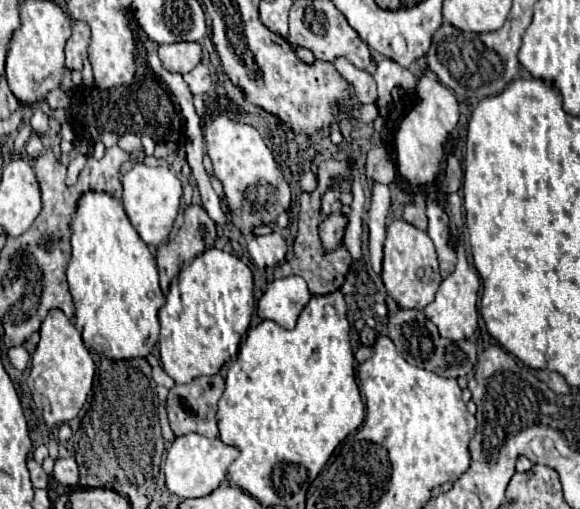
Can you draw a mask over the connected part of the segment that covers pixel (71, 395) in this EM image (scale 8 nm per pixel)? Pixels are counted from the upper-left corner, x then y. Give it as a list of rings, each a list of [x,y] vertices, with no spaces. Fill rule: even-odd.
[[[52,309],[40,327],[40,343],[32,355],[32,369],[28,375],[28,389],[32,391],[32,397],[38,409],[42,411],[48,427],[72,421],[78,415],[78,411],[88,399],[88,393],[92,391],[94,373],[96,365],[88,349],[84,347],[78,329],[68,321],[68,317],[60,309]],[[38,377],[46,381],[46,389],[42,393],[34,389],[34,381]]]

